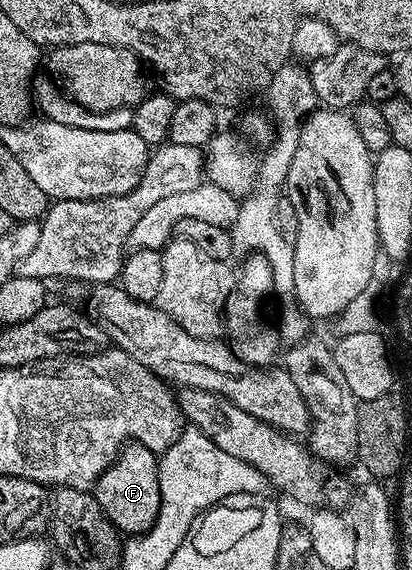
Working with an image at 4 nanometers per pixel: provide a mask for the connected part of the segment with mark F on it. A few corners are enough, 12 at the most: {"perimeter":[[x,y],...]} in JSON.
{"perimeter":[[129,442],[94,482],[123,536],[160,509],[159,456]]}

